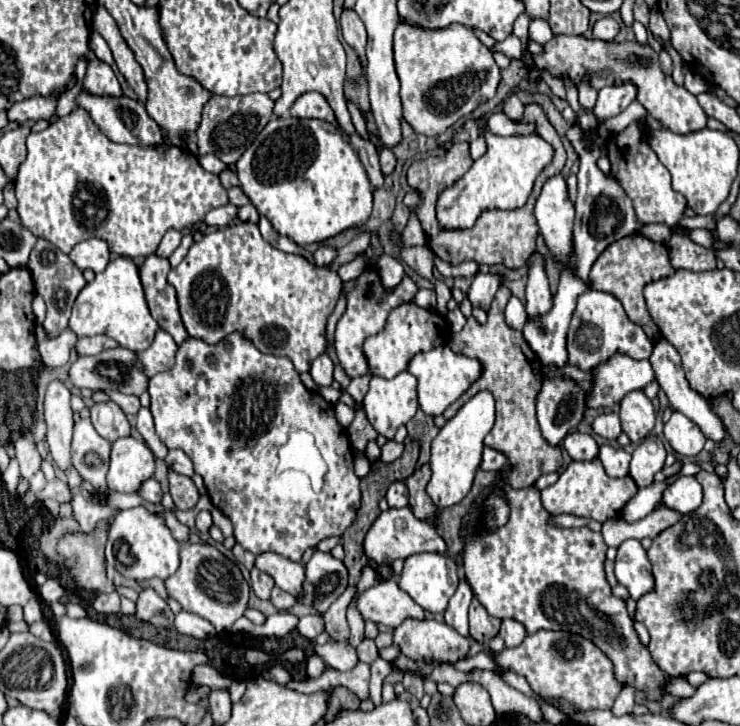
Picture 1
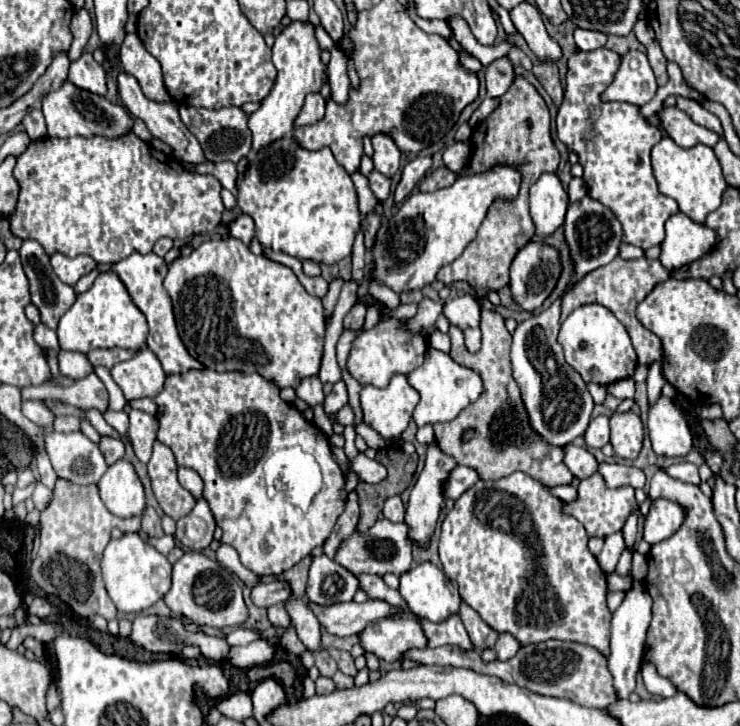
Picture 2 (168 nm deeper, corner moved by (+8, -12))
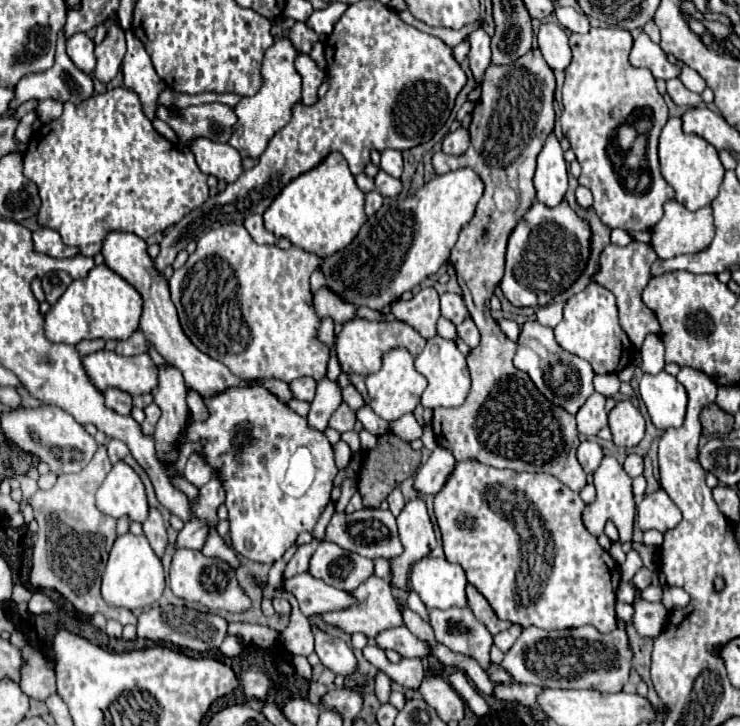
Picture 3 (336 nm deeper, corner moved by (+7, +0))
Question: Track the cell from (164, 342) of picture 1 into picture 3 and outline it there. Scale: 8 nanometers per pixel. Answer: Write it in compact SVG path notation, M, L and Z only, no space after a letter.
M99 350L85 356L83 366L101 392L113 386L137 396L147 394L157 386L157 366L147 352L137 356L119 356L115 352Z

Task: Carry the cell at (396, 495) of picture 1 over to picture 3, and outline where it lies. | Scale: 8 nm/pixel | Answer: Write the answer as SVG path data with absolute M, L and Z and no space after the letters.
M395 488L389 496L387 496L387 502L389 502L389 510L397 516L401 510L403 510L403 506L405 506L405 500L403 500L403 494L401 494L401 490L399 488Z

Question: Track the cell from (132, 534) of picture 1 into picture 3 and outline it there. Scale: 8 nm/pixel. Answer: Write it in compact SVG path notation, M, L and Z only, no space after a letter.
M131 532L117 536L107 568L103 572L103 584L101 584L101 594L107 604L111 606L123 606L127 610L137 610L143 606L151 606L161 598L165 590L165 568L159 560L159 556L153 552L145 536L135 536Z

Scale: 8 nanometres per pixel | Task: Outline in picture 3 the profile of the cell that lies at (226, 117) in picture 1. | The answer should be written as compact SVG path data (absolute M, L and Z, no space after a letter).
M213 102L201 106L187 106L179 118L173 118L165 106L157 108L157 118L165 120L179 136L179 144L189 144L193 138L209 138L213 142L229 142L237 114L231 106Z

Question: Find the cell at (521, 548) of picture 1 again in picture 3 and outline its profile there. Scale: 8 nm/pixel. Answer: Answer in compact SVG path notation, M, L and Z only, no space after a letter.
M457 462L455 472L451 474L451 478L447 480L447 484L443 486L443 490L435 496L435 518L437 524L441 528L443 534L443 550L445 550L445 558L449 562L459 562L461 568L465 570L467 582L473 584L483 596L485 600L491 604L493 612L501 618L501 620L509 620L521 628L527 626L537 626L543 630L563 630L563 628L579 628L585 624L595 626L599 632L613 632L613 628L617 628L617 618L615 618L615 590L621 582L621 574L619 574L619 564L609 556L609 552L605 552L599 544L597 538L593 534L587 532L587 528L581 522L581 512L585 508L585 502L579 498L577 492L573 492L571 488L565 488L565 484L561 484L555 476L549 476L545 472L533 474L533 472L513 472L513 470L497 470L493 466L481 464L481 462Z

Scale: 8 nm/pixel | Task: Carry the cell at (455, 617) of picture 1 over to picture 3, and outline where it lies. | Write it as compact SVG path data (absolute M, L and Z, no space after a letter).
M449 608L449 610L429 610L429 624L435 632L435 640L451 648L473 656L485 670L489 666L489 648L493 644L491 634L483 624L477 622L469 608Z

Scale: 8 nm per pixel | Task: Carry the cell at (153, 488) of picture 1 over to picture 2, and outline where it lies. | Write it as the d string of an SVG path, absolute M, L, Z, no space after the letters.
M150 506L144 510L144 516L142 516L142 530L144 530L150 538L160 538L160 536L164 536L162 526L160 526L160 516L158 516L156 510L150 508Z

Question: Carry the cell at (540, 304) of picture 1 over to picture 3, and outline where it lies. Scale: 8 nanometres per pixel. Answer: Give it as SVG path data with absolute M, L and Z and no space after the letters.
M563 200L555 208L535 202L513 230L507 244L507 266L501 290L513 306L545 306L553 296L569 288L589 258L589 228Z

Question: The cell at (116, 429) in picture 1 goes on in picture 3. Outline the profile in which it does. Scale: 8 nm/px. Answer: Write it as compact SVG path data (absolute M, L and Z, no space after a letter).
M115 438L107 440L105 448L107 448L107 454L109 454L109 460L111 460L113 464L115 464L115 462L119 462L119 460L123 460L123 458L127 456L127 452L129 452L127 444L125 444L125 442L121 442L121 440L115 440Z

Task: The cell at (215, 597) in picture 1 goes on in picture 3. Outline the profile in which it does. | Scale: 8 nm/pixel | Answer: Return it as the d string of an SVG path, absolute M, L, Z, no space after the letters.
M177 548L173 554L173 562L169 568L169 588L175 596L199 602L207 606L209 610L227 610L227 612L249 612L253 608L251 598L245 594L245 590L239 586L235 570L229 568L223 560L213 560L205 556L201 550L189 550L189 548Z

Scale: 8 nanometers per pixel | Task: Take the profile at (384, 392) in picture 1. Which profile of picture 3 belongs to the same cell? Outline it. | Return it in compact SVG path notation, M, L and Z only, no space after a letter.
M395 348L383 356L383 366L377 374L369 374L365 378L369 392L369 406L377 416L387 422L395 422L407 412L413 412L419 404L423 390L427 388L427 380L413 368L413 356L405 348Z

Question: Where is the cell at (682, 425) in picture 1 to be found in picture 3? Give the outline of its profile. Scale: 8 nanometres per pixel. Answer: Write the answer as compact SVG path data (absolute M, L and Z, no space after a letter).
M665 370L651 376L643 374L639 382L641 398L649 410L651 422L659 430L679 428L685 420L685 406L687 406L687 394L685 388L669 376Z

